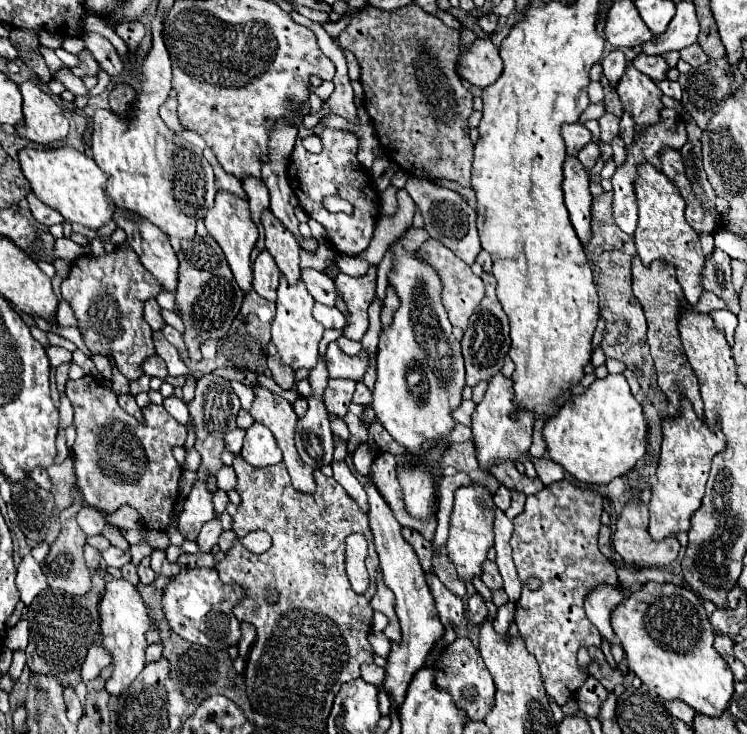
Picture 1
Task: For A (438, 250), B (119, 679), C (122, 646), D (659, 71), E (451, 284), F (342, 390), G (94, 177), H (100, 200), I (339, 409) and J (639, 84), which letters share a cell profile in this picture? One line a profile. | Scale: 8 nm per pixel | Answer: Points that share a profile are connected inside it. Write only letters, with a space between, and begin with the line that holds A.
A E
B C
D
F I
G H
J

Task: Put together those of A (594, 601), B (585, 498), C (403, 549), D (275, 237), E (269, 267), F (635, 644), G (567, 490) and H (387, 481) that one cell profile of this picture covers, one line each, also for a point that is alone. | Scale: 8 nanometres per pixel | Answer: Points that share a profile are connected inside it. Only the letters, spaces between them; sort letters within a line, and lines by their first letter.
A
B G
C
D
E
F
H

